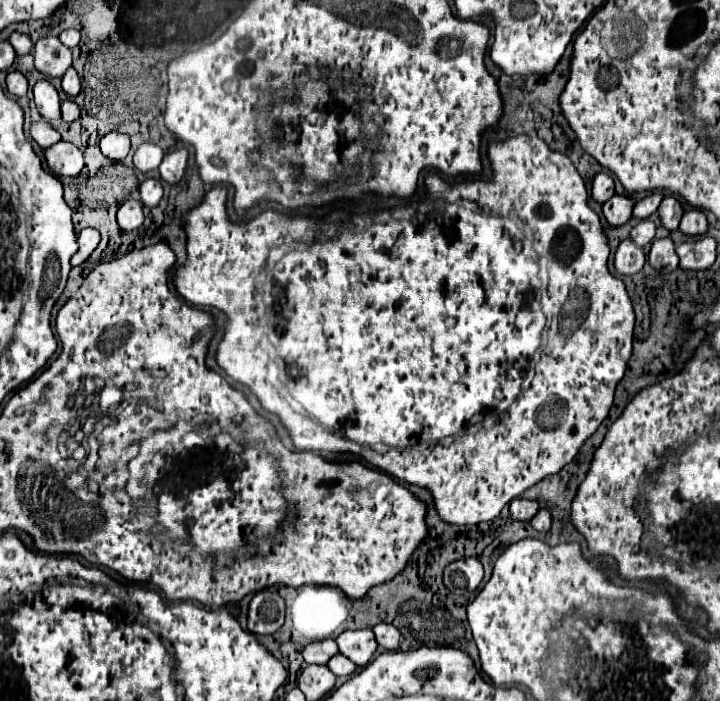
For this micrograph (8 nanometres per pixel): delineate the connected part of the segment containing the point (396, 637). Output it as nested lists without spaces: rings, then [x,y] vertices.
[[[378,623],[372,631],[376,633],[376,641],[378,641],[380,647],[384,647],[388,651],[396,651],[398,649],[402,635],[400,635],[400,631],[394,625],[390,625],[390,623]]]

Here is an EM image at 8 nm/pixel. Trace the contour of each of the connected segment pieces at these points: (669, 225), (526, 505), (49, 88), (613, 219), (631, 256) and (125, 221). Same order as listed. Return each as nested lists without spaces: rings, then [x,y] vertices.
[[[664,197],[664,201],[660,203],[658,207],[658,217],[660,217],[660,225],[668,231],[676,231],[678,229],[678,223],[682,219],[682,205],[678,199],[674,197]]]
[[[512,499],[510,503],[510,515],[514,521],[530,521],[538,511],[538,503],[536,501],[528,501],[528,499]]]
[[[42,79],[34,85],[34,103],[36,103],[38,113],[46,121],[56,121],[62,117],[60,115],[60,97],[50,81]]]
[[[614,195],[612,199],[608,199],[608,201],[602,205],[606,223],[608,223],[610,227],[620,227],[620,225],[624,225],[624,223],[632,217],[632,207],[634,207],[634,201],[632,201],[632,199]]]
[[[624,239],[616,253],[614,253],[614,269],[616,273],[620,275],[634,275],[642,269],[646,257],[644,257],[644,251],[640,247],[636,247],[630,239]]]
[[[126,201],[120,209],[118,209],[118,225],[122,231],[136,231],[144,221],[144,213],[142,213],[142,203],[140,201]]]

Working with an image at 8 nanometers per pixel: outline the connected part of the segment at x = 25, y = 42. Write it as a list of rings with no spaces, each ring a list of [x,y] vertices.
[[[12,33],[12,37],[10,37],[8,41],[10,41],[10,45],[14,47],[16,55],[26,55],[26,53],[30,53],[32,47],[34,47],[34,43],[30,41],[30,37],[28,37],[28,35],[22,35],[22,33]]]

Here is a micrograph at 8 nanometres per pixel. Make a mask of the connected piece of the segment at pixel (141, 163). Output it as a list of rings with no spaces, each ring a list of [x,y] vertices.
[[[142,143],[136,149],[136,153],[134,153],[134,167],[140,173],[154,171],[162,163],[162,157],[164,157],[164,151],[158,145],[154,145],[154,143]]]

